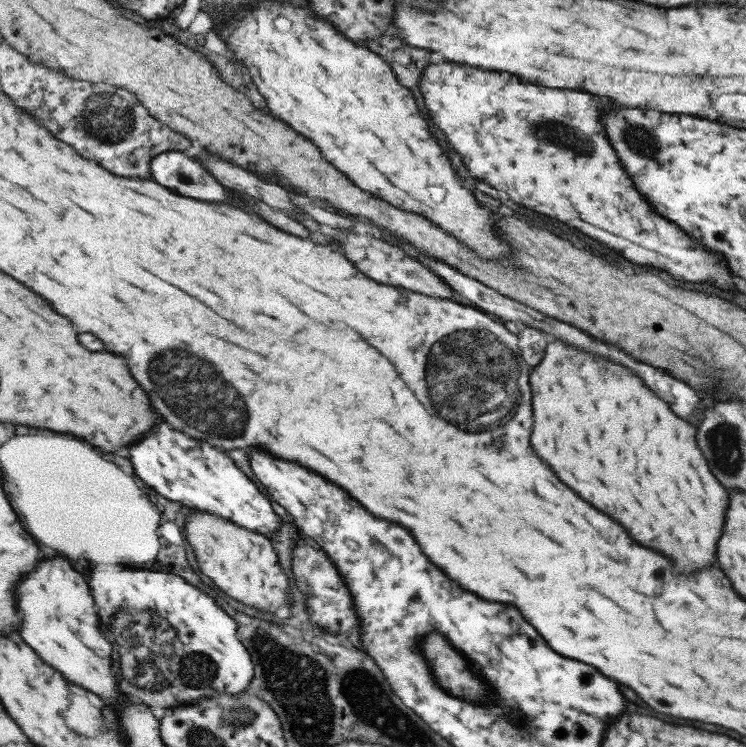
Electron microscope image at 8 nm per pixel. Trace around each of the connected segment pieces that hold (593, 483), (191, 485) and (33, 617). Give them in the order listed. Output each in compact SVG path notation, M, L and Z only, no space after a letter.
M557 340L547 348L543 364L531 374L531 386L535 394L535 436L531 442L539 456L543 456L543 460L547 460L575 492L585 500L591 500L597 508L603 508L603 512L611 512L615 520L623 520L623 524L631 528L635 540L659 548L659 552L673 560L677 572L699 570L715 562L715 542L723 526L727 492L711 476L695 444L697 430L691 423L687 424L665 408L665 402L659 400L629 368L583 352L563 340Z
M157 422L153 430L139 442L129 446L135 472L157 494L197 511L215 513L235 521L257 533L271 536L283 523L273 510L269 498L227 454L219 452L209 442L189 438L185 431L171 428L167 422Z
M55 556L55 558L43 560L33 572L25 574L21 578L21 582L15 586L15 598L19 600L17 608L21 610L21 616L23 616L23 628L19 632L22 634L22 638L31 644L31 648L35 648L35 652L39 652L39 656L43 656L43 660L47 664L59 669L59 672L62 672L69 681L77 683L83 688L89 688L91 692L106 700L109 705L118 704L121 697L127 695L119 690L117 678L111 670L111 666L115 665L111 658L113 646L101 632L99 623L102 622L102 618L97 614L97 604L93 600L87 578L81 572L77 572L67 558Z

